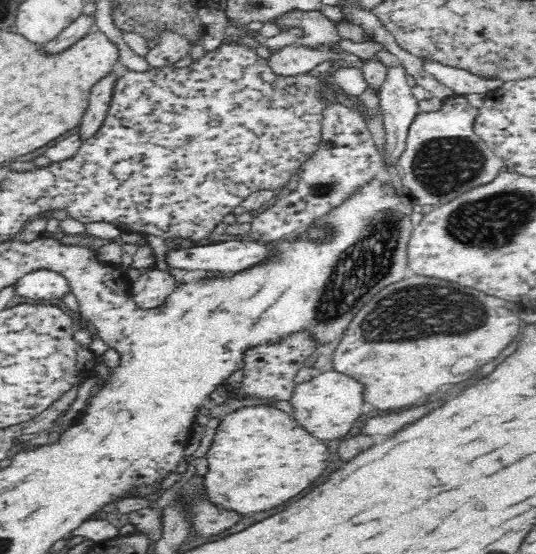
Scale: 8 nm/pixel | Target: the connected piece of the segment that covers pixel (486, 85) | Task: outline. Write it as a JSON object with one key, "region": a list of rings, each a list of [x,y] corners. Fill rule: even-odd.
{"region":[[[423,61],[423,64],[426,72],[434,75],[438,82],[453,90],[455,98],[460,98],[467,94],[485,94],[496,90],[504,84],[500,78],[498,80],[494,80],[494,78],[492,80],[478,78],[467,70],[456,67],[448,67],[427,61]]]}

